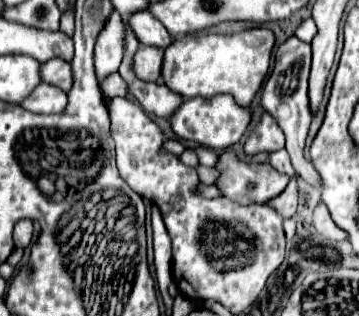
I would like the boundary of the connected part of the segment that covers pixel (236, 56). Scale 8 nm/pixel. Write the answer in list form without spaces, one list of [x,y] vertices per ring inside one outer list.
[[[247,29],[235,35],[185,35],[165,49],[163,81],[185,99],[229,93],[241,107],[249,107],[267,75],[275,33],[269,29]]]

